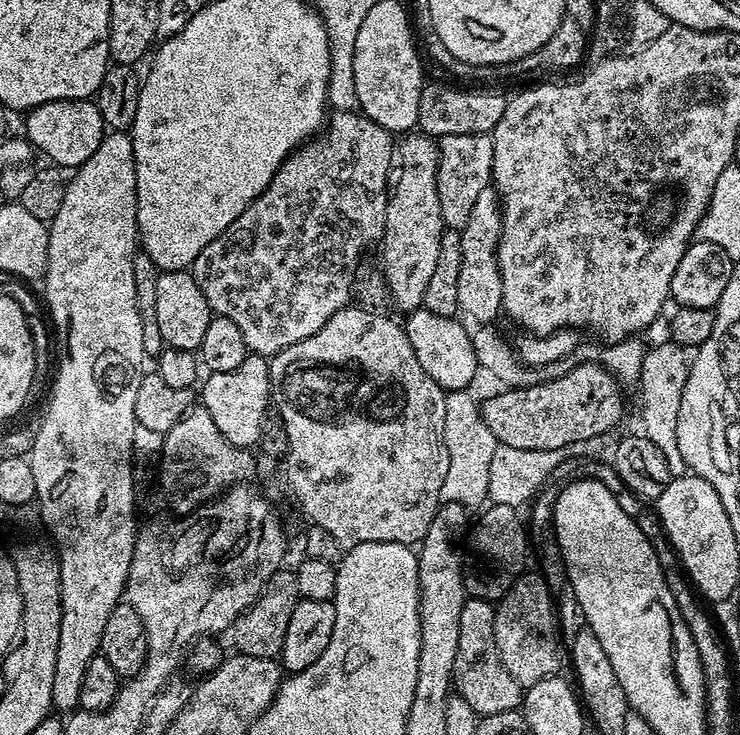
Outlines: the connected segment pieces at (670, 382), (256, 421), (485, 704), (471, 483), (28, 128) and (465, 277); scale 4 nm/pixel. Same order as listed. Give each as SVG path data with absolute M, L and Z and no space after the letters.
M665 340L645 351L642 362L642 371L637 380L642 402L642 428L646 435L662 451L672 477L680 477L687 473L685 459L678 447L677 424L678 411L682 402L682 390L685 389L690 363L687 351L678 347L671 340Z
M249 354L242 366L237 366L235 370L208 372L203 377L198 396L204 399L201 400L202 406L210 418L214 418L214 426L222 430L222 438L226 438L226 442L239 448L255 449L260 443L262 418L269 412L272 398L268 360L263 356Z
M479 598L465 599L462 606L460 628L458 630L458 658L454 662L454 692L455 695L466 698L470 702L470 710L474 710L477 716L489 716L490 714L502 714L503 712L514 712L522 704L522 686L502 666L502 658L496 649L494 642L494 614L496 604L491 600L481 600Z
M453 389L446 394L445 425L443 427L443 442L449 455L449 469L446 470L445 481L442 482L439 500L441 504L460 504L467 508L474 506L481 507L488 497L490 480L490 463L494 458L494 450L497 443L493 431L486 426L486 422L481 418L479 401L474 400L469 391L465 389Z
M91 99L55 100L31 109L24 120L24 132L37 153L49 156L53 165L64 170L80 168L98 150L106 135L106 125L98 106Z
M489 186L478 194L474 207L470 210L470 219L466 226L459 229L462 246L462 267L458 273L458 306L463 315L468 315L476 324L492 324L495 316L501 315L502 278L498 270L498 242L502 234L502 214L500 213L500 197L495 187Z

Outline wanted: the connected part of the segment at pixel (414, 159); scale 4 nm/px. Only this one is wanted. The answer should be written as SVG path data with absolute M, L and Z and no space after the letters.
M408 134L398 144L398 160L404 165L400 177L391 185L386 206L384 236L378 241L380 264L387 299L401 314L415 312L423 305L424 291L430 283L434 265L438 262L438 249L446 225L442 206L438 206L436 167L440 161L437 141L423 134Z

